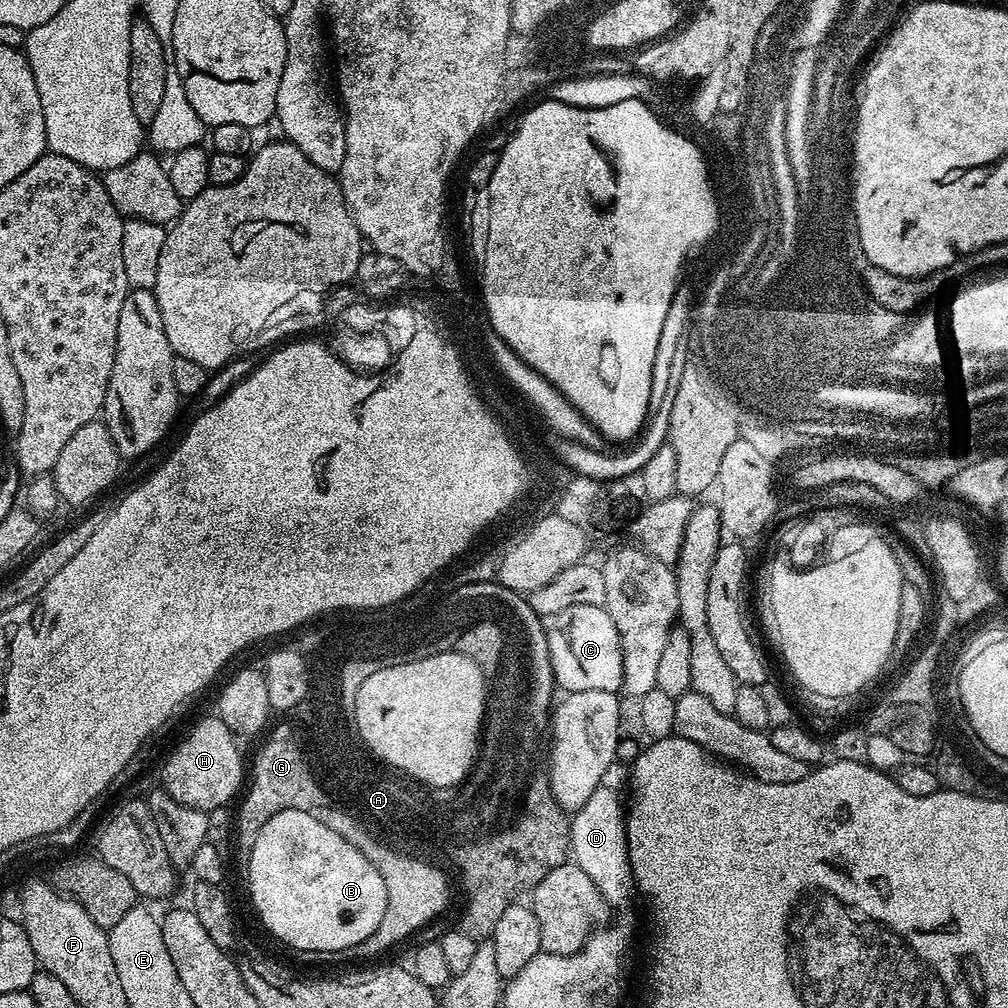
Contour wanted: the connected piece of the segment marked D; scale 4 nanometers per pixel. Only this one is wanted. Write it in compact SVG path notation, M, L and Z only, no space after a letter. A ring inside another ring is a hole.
M600 785L596 788L594 794L590 796L590 798L587 799L587 802L585 806L582 806L579 811L577 811L570 822L570 840L572 836L572 848L570 844L570 850L572 853L572 850L574 852L573 859L575 860L575 863L578 864L579 868L582 869L584 873L587 874L587 876L594 882L596 886L598 886L598 890L602 895L606 892L610 894L610 892L614 892L616 890L616 896L620 896L620 898L624 898L624 896L628 896L628 886L635 886L635 879L632 875L632 864L629 860L629 848L628 848L628 833L627 833L627 821L625 813L622 814L622 806L620 804L619 800L619 793L615 790L612 790L609 787L604 787Z

